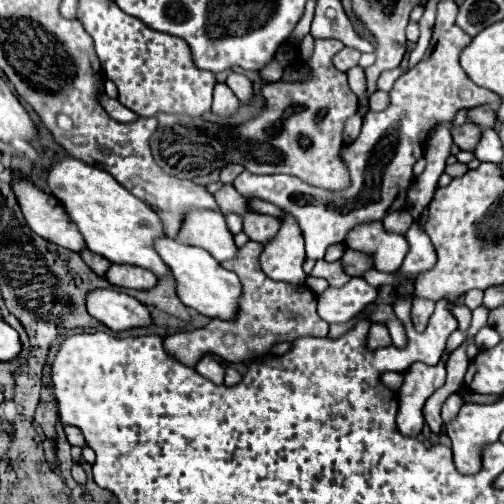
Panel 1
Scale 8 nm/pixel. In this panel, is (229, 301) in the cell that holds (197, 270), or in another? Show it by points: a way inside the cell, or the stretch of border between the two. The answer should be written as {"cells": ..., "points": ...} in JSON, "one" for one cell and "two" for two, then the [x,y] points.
{"cells":"one","points":[[213,284]]}

